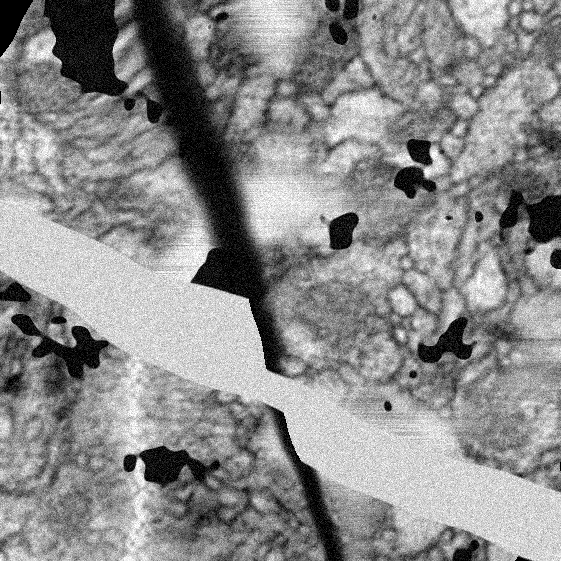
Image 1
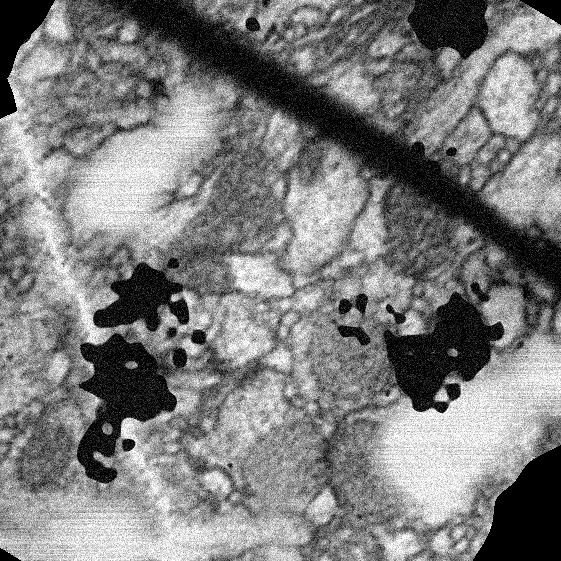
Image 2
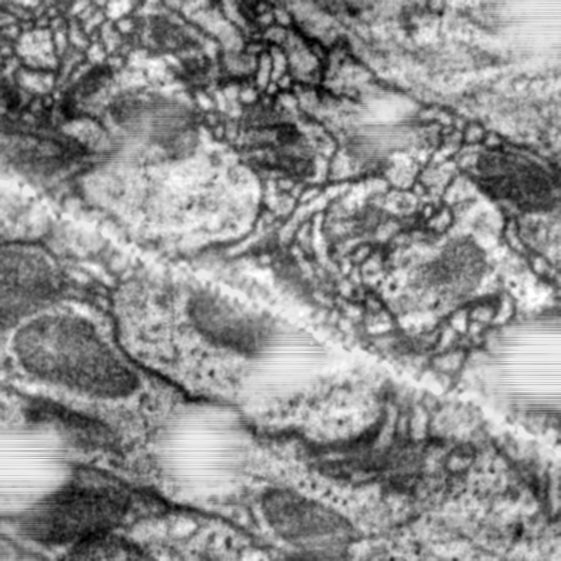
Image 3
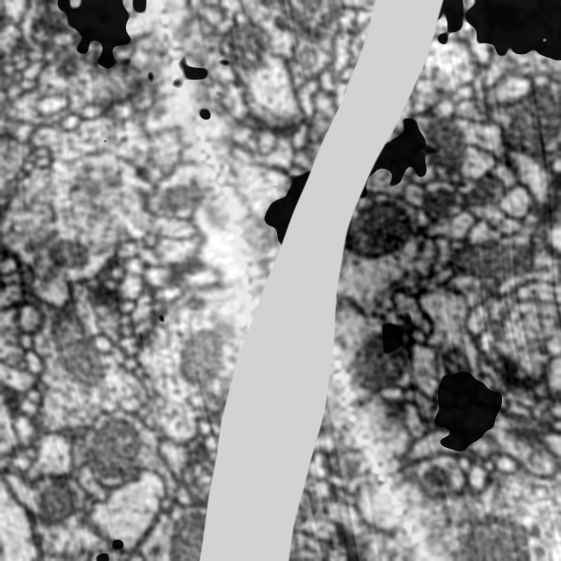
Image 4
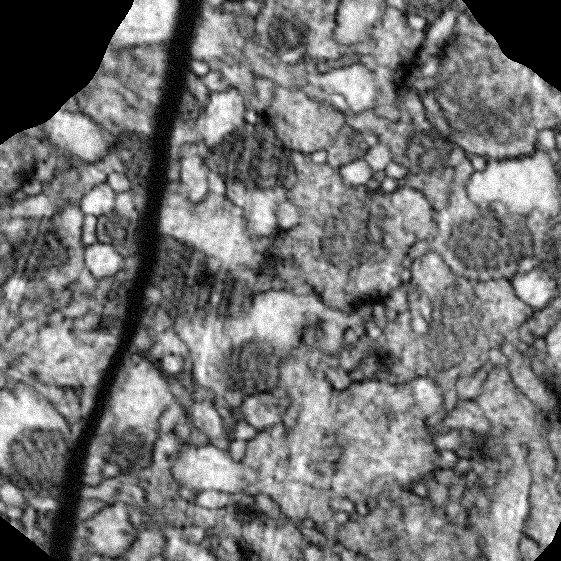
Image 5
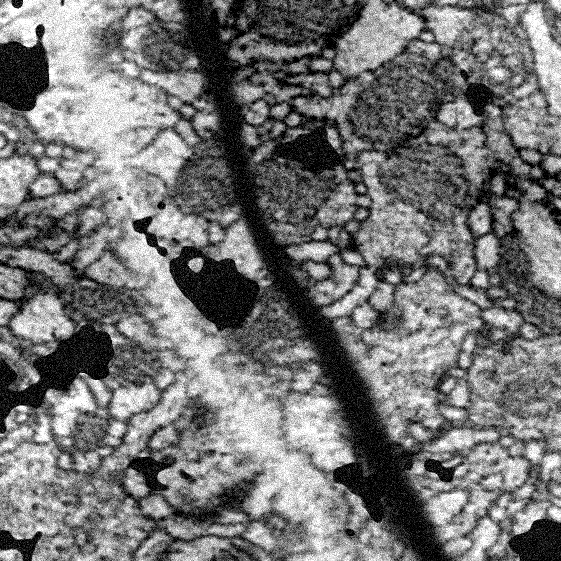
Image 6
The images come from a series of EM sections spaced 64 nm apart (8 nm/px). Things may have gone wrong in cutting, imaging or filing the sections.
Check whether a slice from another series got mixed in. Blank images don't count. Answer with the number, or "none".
3

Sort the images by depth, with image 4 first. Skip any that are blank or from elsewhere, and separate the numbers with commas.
4, 5, 1, 6, 2

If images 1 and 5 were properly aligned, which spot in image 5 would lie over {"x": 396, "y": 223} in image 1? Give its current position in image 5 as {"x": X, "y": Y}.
{"x": 281, "y": 154}

